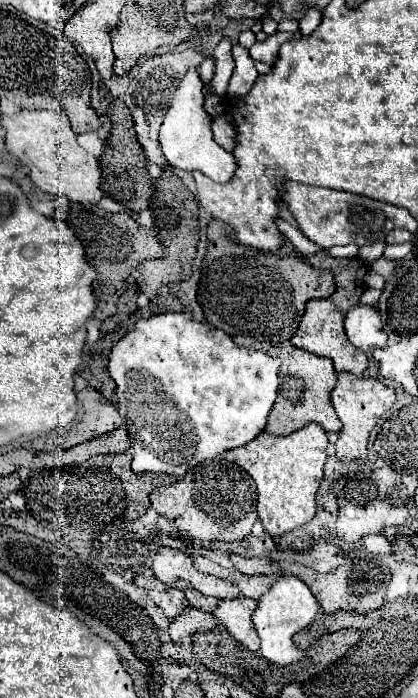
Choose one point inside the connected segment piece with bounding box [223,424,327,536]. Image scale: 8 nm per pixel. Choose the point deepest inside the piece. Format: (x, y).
(287, 470)

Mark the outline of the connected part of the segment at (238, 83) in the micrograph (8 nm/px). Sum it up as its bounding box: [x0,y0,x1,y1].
[227,44,259,98]

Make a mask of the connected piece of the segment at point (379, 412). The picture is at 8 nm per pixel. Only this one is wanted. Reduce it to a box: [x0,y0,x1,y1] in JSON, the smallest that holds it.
[331,372,397,460]

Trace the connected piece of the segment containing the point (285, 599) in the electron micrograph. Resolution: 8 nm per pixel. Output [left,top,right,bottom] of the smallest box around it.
[255,576,319,664]

